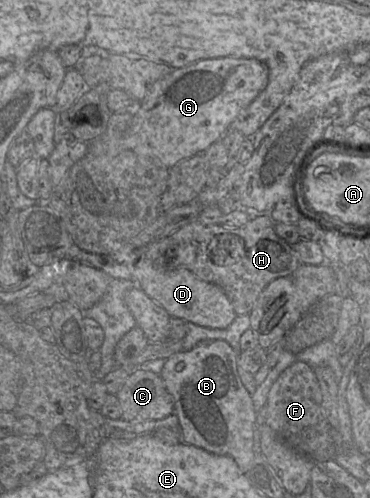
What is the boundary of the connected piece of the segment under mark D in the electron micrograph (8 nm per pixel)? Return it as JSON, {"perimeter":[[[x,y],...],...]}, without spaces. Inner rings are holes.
{"perimeter":[[[143,255],[134,264],[134,279],[136,285],[173,318],[182,318],[203,327],[224,329],[237,316],[232,303],[221,287],[198,278],[188,268],[159,268]]]}

